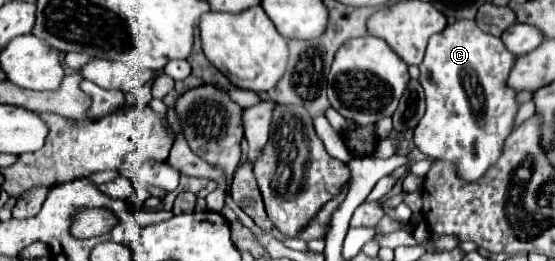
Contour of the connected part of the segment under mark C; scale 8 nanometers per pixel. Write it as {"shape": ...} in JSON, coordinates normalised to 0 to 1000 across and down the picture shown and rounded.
{"shape":[[[827,73],[816,96],[805,96],[802,119],[780,134],[755,249],[755,318],[766,341],[769,418],[762,456],[748,487],[748,556],[773,602],[784,602],[791,617],[816,617],[823,663],[841,693],[856,693],[859,678],[867,678],[874,648],[881,648],[881,632],[895,617],[895,594],[903,594],[906,540],[917,525],[924,456],[932,441],[928,356],[910,318],[924,241],[928,226],[910,188],[903,149],[867,126],[856,80]]]}

